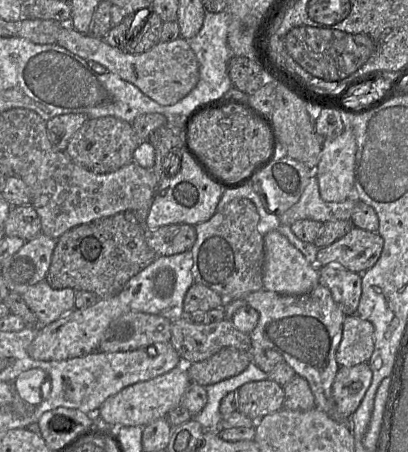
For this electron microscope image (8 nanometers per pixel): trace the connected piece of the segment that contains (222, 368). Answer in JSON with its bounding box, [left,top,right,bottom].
[187,347,251,387]

